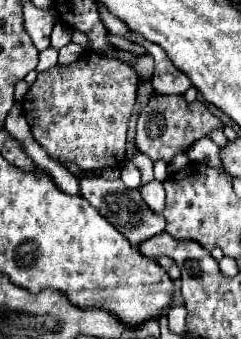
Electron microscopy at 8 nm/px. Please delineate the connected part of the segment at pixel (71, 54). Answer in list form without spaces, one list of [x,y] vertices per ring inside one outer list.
[[[71,42],[69,45],[66,45],[59,50],[58,64],[69,65],[70,63],[79,59],[79,57],[82,57],[85,52],[86,51],[83,49],[83,47]]]

